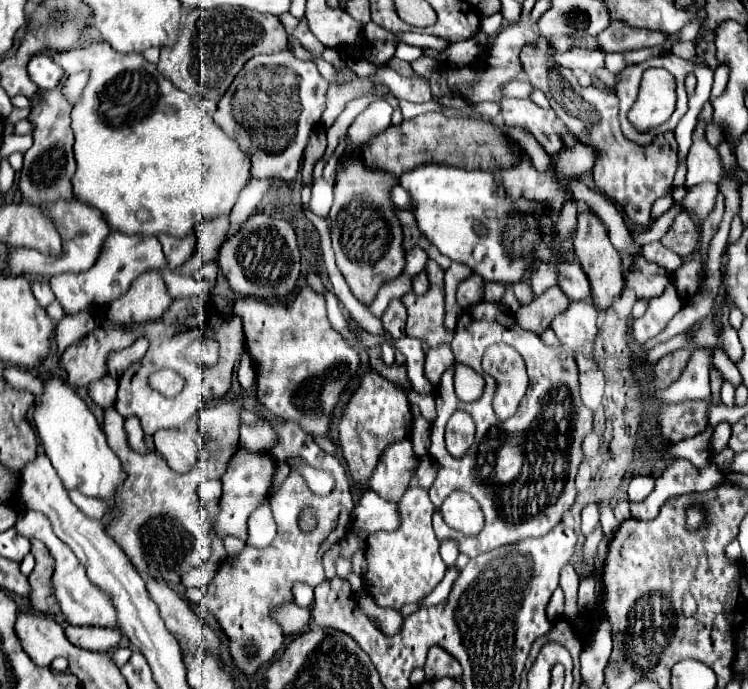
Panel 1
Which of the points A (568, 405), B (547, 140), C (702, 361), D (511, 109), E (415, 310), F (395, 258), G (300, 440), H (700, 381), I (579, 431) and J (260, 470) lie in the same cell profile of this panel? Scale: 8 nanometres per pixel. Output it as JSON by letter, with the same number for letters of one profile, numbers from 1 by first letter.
{"A":1,"B":2,"C":3,"D":2,"E":4,"F":5,"G":6,"H":3,"I":1,"J":7}

